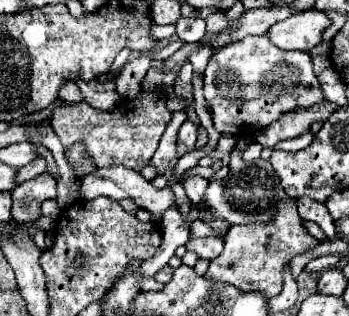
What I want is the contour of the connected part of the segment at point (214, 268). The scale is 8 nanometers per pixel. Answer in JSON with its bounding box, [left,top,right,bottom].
[206,196,316,298]

